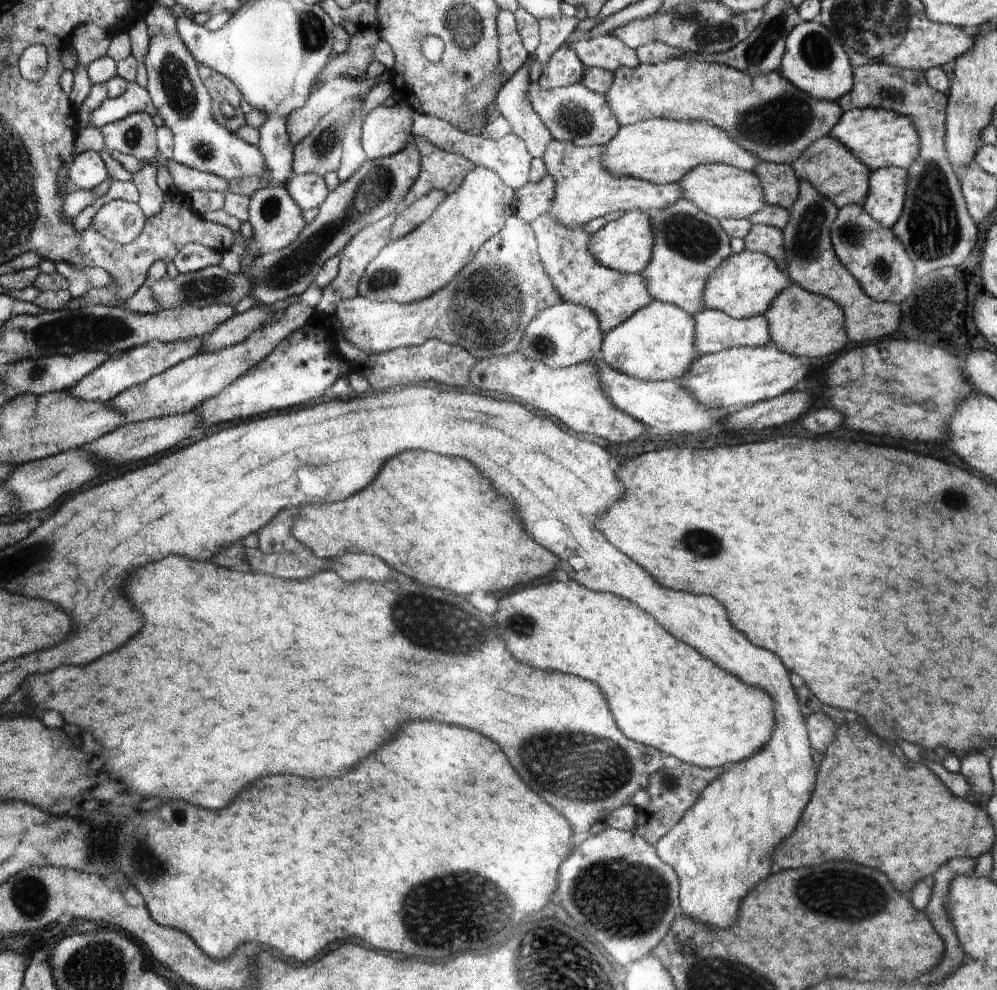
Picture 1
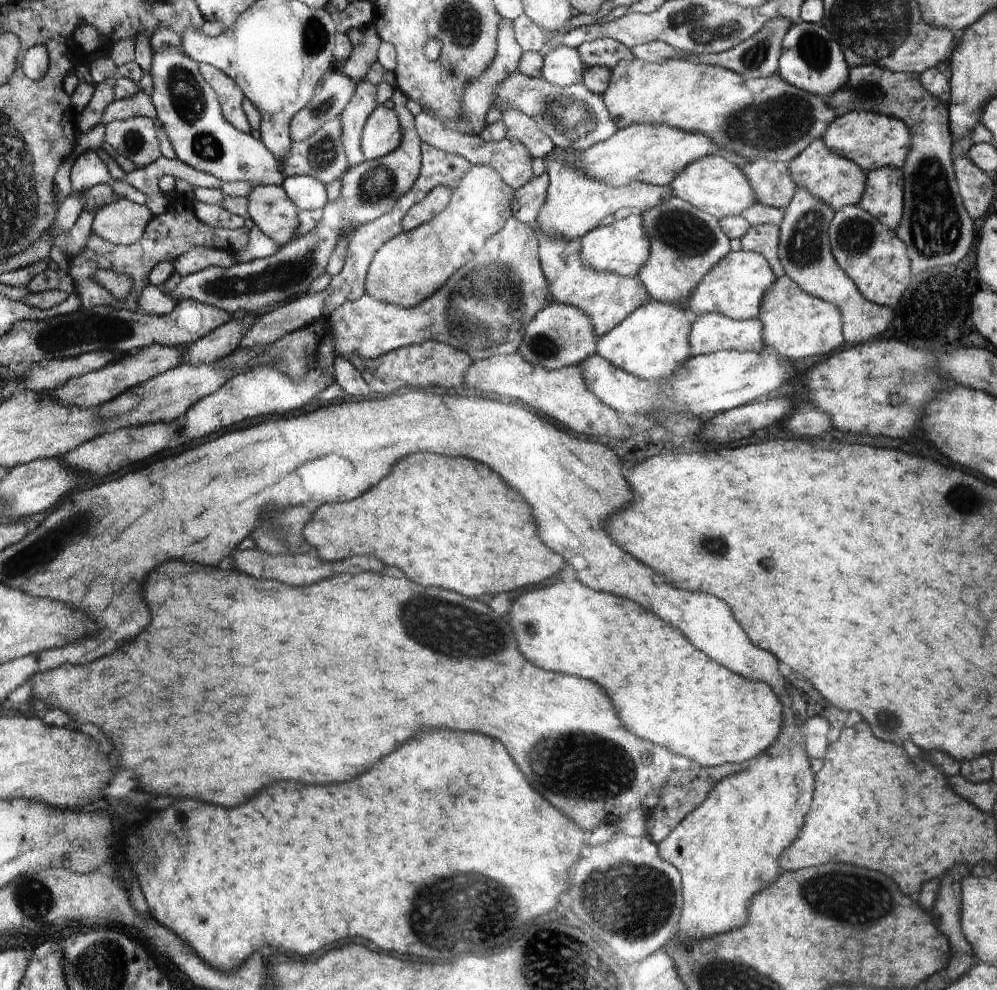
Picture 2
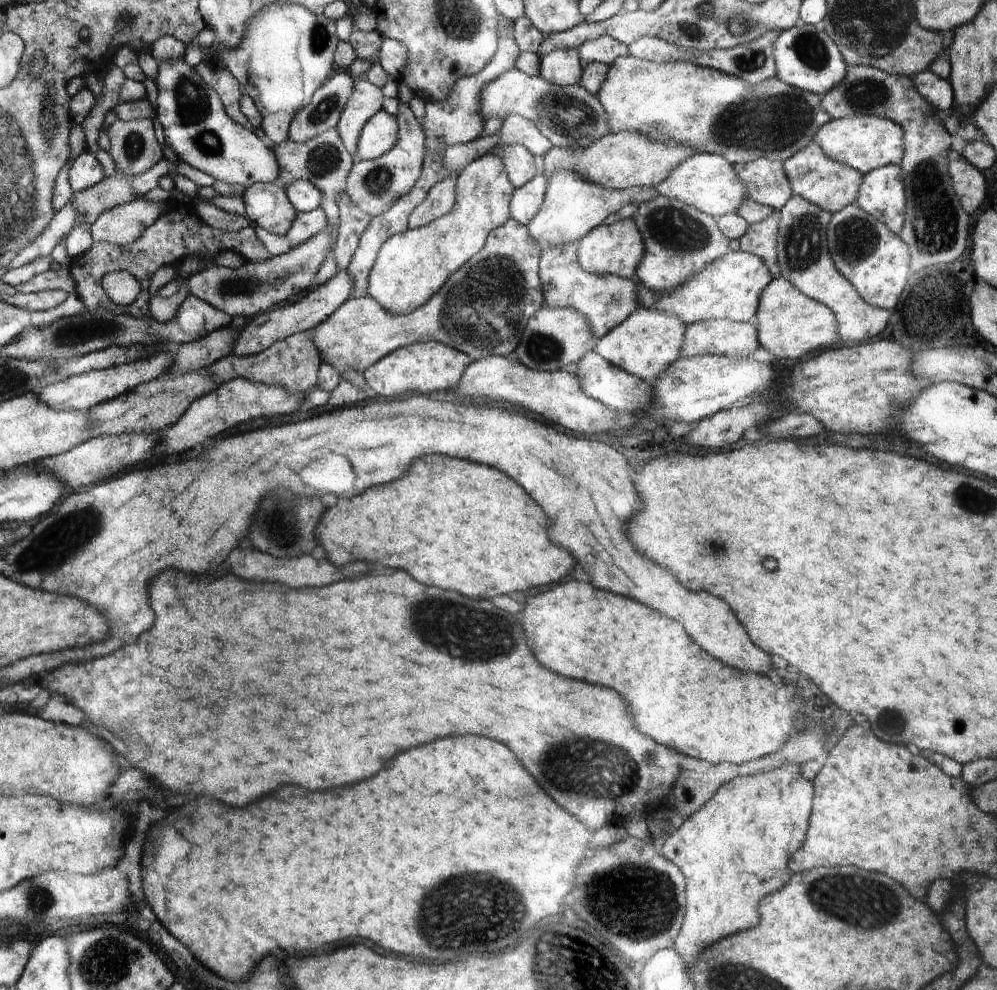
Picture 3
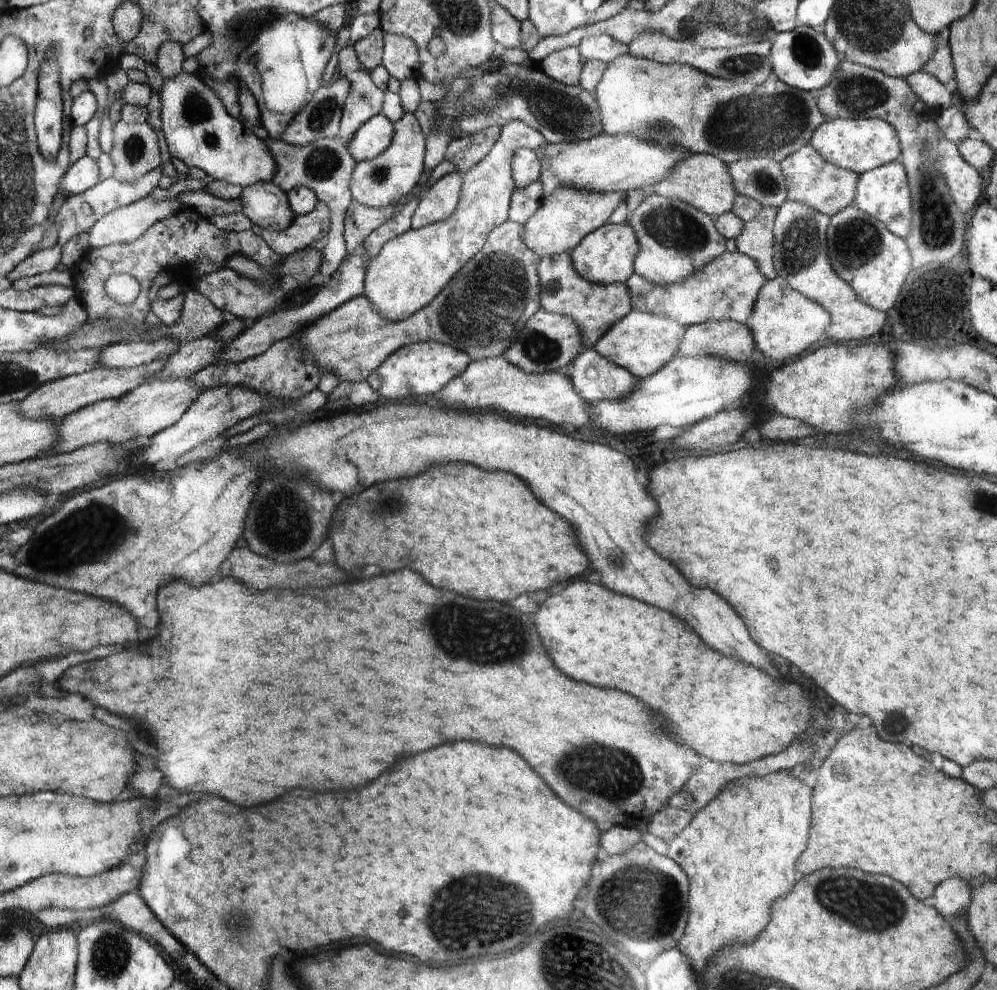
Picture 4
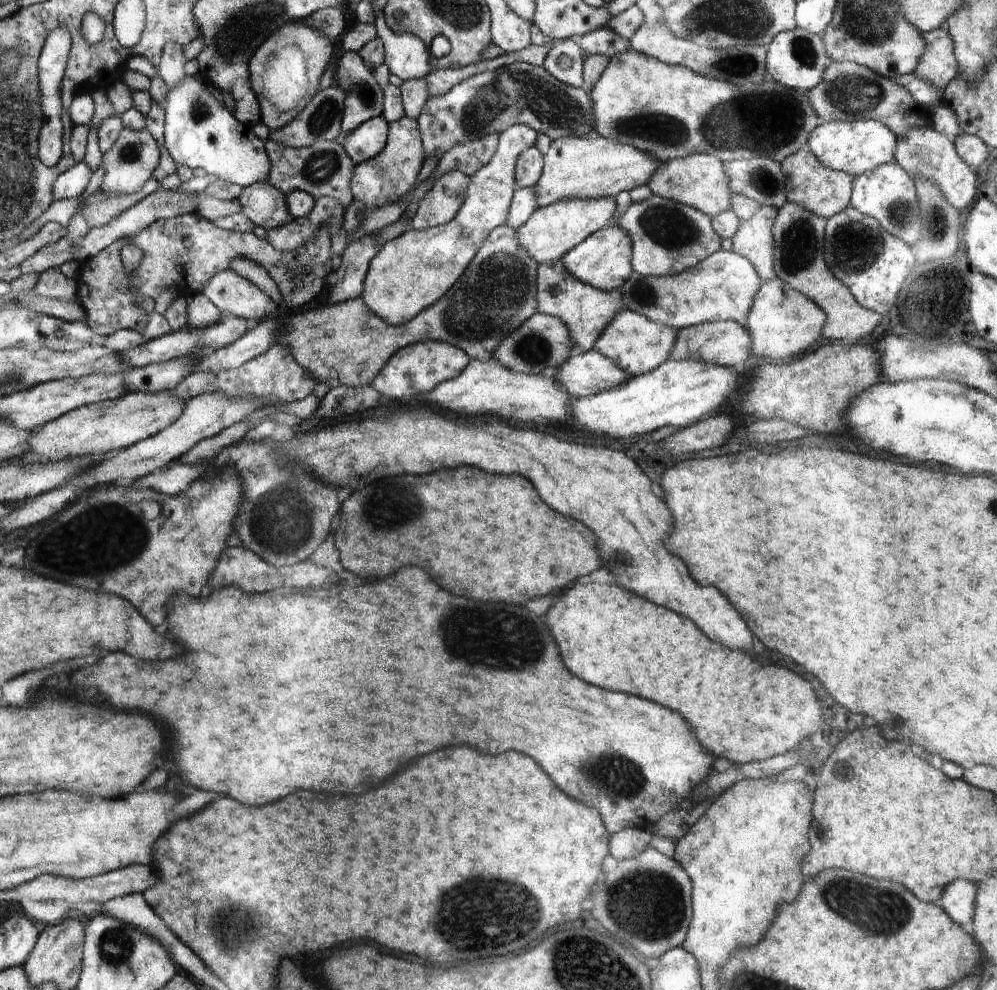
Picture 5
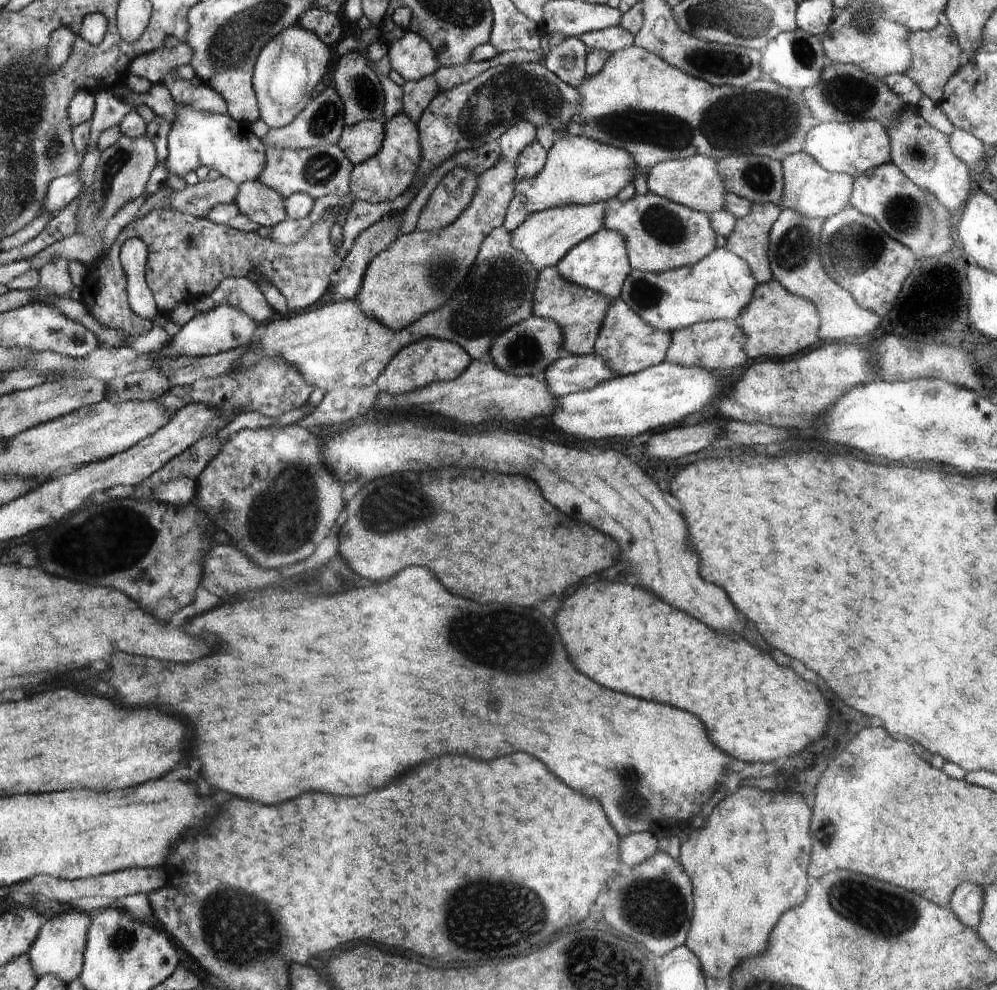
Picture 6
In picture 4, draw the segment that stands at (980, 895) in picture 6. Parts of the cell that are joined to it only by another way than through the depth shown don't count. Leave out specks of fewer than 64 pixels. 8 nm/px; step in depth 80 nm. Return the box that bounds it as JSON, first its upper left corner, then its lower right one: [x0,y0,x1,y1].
[934,878,971,920]

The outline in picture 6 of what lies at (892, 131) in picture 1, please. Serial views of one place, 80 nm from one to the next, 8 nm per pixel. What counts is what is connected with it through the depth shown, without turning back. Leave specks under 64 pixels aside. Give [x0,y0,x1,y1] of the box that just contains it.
[804,119,891,179]

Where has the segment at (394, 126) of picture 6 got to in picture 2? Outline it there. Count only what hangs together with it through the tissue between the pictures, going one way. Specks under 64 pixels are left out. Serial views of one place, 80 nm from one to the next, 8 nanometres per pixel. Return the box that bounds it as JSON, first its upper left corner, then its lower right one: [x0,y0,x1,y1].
[167,87,423,315]

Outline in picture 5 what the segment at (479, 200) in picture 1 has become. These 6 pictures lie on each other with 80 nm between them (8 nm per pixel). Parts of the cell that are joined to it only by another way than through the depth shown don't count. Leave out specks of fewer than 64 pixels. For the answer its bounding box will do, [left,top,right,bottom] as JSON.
[360,123,537,326]

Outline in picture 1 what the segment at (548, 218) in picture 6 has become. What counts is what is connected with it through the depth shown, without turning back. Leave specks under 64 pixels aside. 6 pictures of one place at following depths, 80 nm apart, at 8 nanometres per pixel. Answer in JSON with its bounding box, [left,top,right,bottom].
[543,139,683,230]

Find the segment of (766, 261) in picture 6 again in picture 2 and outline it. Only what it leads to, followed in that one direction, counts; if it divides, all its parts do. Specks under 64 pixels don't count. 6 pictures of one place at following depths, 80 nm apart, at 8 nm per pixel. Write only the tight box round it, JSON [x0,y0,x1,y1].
[741,224,785,278]

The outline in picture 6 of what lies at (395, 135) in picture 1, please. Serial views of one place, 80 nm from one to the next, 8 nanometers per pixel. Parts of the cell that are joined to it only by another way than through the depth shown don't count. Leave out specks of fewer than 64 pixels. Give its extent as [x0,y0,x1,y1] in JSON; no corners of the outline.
[337,120,386,165]

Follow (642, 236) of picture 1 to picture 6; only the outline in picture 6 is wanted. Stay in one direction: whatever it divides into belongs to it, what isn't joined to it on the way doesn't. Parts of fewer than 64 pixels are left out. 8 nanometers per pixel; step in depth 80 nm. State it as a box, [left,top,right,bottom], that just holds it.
[559,228,631,300]

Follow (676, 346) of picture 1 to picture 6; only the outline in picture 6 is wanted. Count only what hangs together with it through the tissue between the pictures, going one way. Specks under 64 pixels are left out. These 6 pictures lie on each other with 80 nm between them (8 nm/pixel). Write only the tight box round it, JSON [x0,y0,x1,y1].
[594,297,671,375]

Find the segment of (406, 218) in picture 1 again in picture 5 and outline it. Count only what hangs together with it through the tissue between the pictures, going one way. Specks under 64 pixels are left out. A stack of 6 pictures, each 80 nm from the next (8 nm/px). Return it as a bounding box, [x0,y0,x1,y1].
[411,171,471,231]

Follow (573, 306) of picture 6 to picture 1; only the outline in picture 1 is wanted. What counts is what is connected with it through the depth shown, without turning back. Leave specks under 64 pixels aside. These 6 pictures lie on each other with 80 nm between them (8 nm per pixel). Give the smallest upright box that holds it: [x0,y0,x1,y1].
[531,214,654,333]

